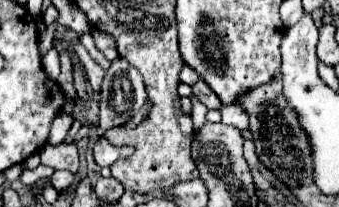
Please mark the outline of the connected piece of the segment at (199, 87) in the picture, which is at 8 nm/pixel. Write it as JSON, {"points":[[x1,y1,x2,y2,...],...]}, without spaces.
{"points":[[199,79,199,81,193,85,193,95,195,95,203,105,207,105,207,109,219,109,219,107,221,107,221,99,215,95,215,91,213,91,203,79]]}

